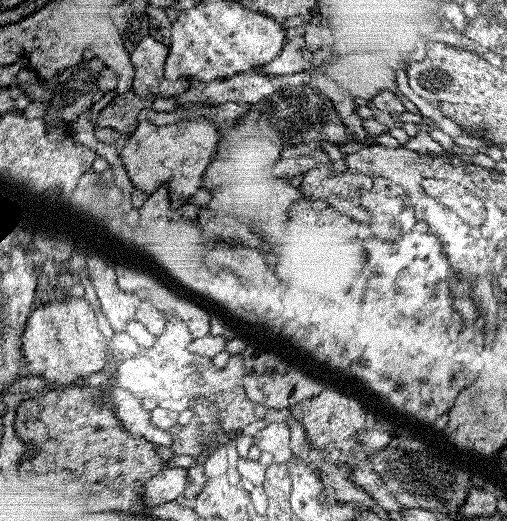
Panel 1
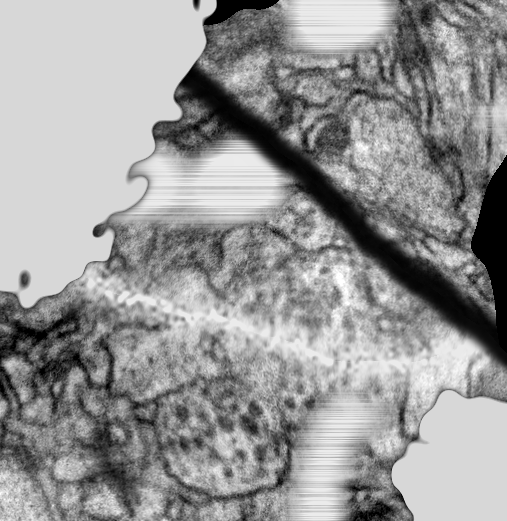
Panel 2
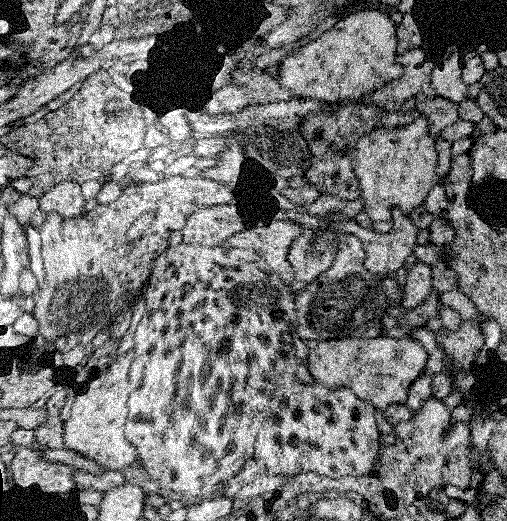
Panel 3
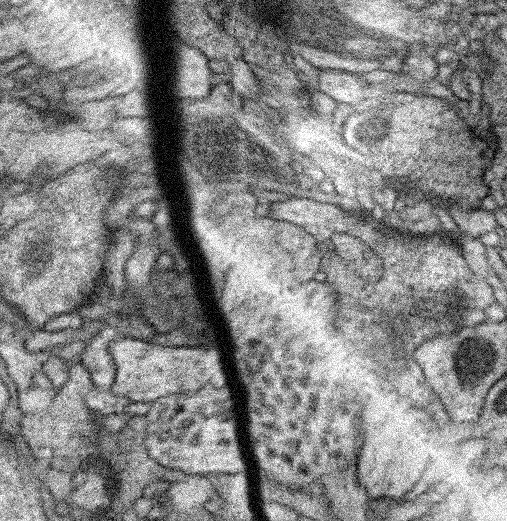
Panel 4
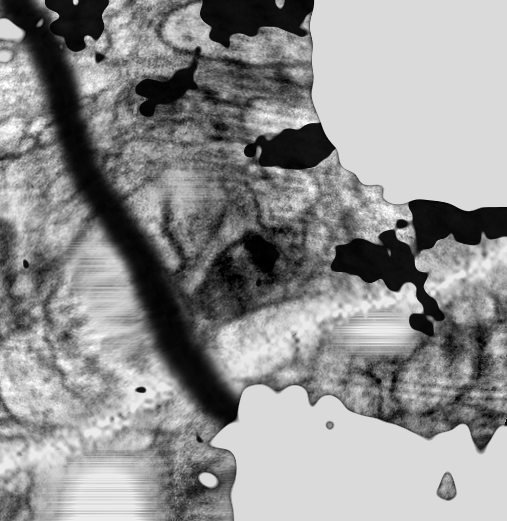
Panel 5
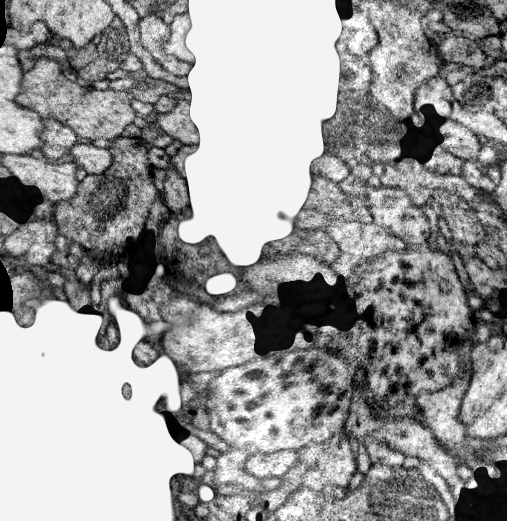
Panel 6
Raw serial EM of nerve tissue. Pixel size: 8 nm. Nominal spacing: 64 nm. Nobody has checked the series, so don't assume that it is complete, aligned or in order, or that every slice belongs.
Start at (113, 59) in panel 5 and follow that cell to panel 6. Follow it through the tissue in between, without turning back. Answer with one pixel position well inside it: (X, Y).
(361, 42)

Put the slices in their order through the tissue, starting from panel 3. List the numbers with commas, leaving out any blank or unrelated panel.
3, 5, 1, 4, 2, 6

